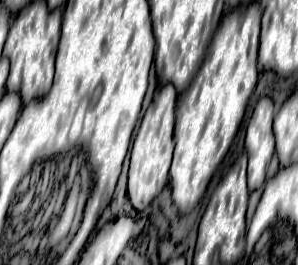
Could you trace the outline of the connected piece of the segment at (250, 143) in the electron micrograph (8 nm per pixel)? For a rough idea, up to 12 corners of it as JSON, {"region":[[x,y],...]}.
{"region":[[261,97],[245,133],[249,189],[265,183],[275,151],[273,101]]}

